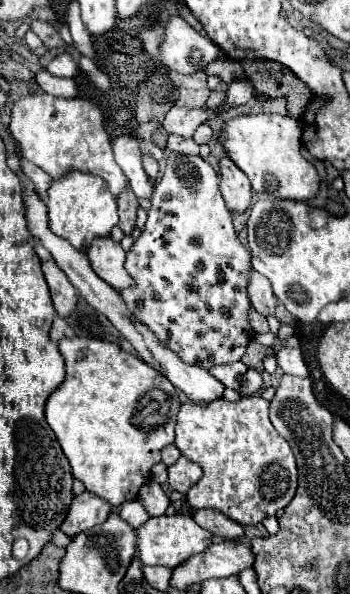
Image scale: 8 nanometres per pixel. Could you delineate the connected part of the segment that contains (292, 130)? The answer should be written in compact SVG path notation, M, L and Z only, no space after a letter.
M245 115L225 123L221 143L235 165L249 177L255 193L269 193L279 199L309 201L321 189L321 177L311 161L301 155L301 123L281 115Z

